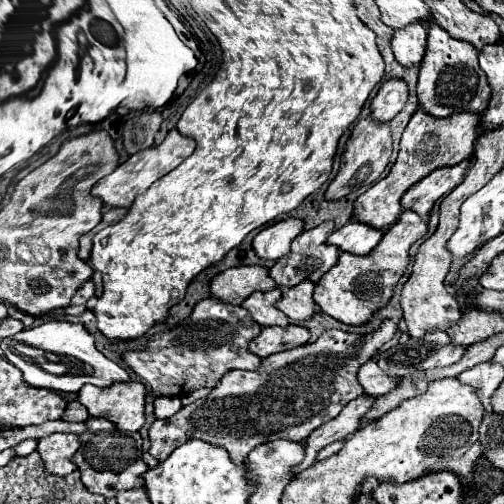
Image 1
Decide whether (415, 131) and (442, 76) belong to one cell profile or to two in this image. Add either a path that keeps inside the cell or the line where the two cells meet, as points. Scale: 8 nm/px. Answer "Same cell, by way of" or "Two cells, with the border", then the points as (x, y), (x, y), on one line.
Two cells, with the border (419, 107), (436, 118), (447, 118), (452, 116), (452, 114), (459, 114), (460, 112), (480, 114)

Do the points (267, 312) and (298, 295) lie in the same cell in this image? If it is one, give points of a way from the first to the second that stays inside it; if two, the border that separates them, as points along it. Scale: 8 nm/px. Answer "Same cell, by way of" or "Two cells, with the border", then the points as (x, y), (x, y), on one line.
Two cells, with the border (282, 288), (282, 297), (275, 305), (292, 322)

